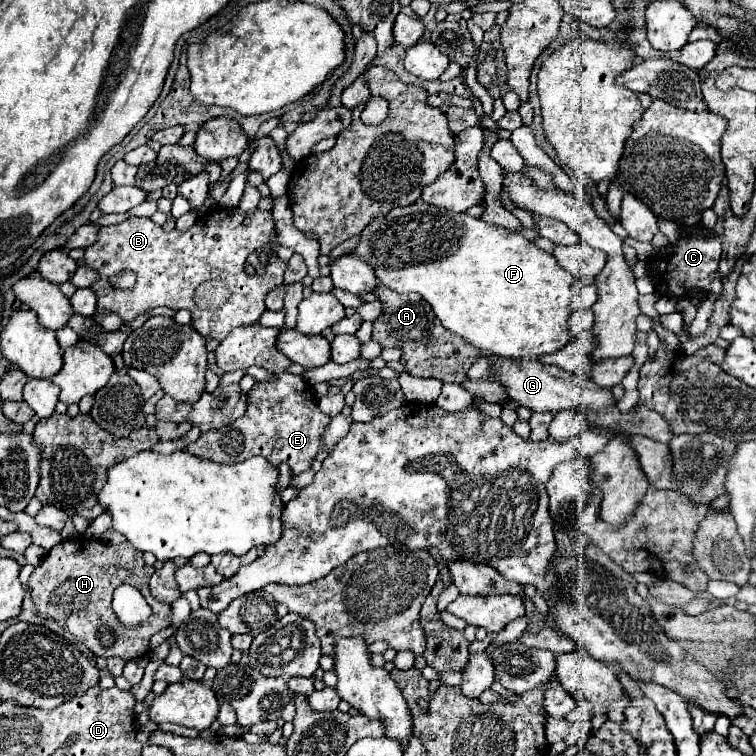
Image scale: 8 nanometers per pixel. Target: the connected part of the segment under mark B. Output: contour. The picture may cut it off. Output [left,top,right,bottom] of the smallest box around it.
[85,208,287,342]

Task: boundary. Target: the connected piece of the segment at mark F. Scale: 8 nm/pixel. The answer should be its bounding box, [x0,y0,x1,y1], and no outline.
[353,200,573,360]

